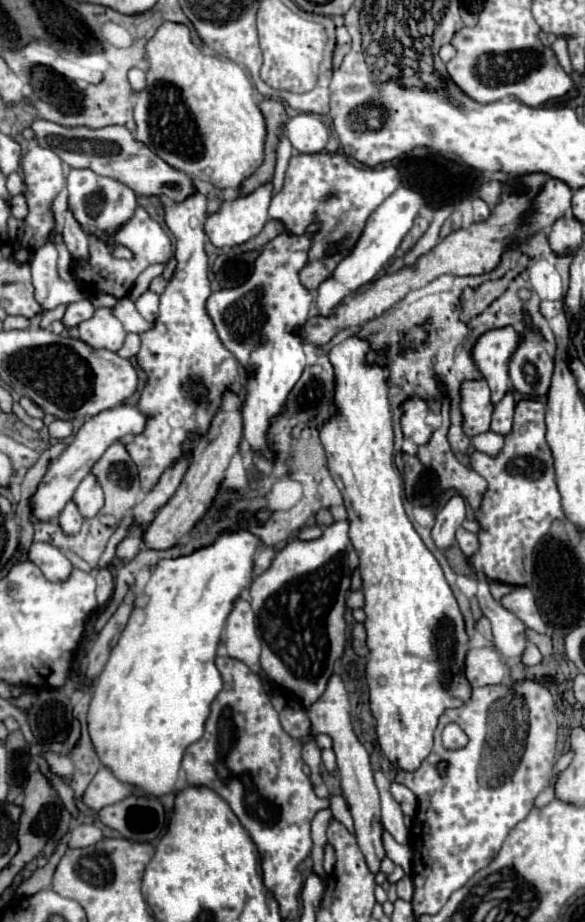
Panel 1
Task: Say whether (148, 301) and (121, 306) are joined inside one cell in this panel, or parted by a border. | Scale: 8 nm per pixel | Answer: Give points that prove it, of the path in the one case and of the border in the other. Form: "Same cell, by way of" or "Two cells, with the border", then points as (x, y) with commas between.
Two cells, with the border (135, 300), (135, 306), (138, 310), (138, 313), (140, 313), (140, 315), (146, 321), (148, 321), (148, 323), (153, 324)

